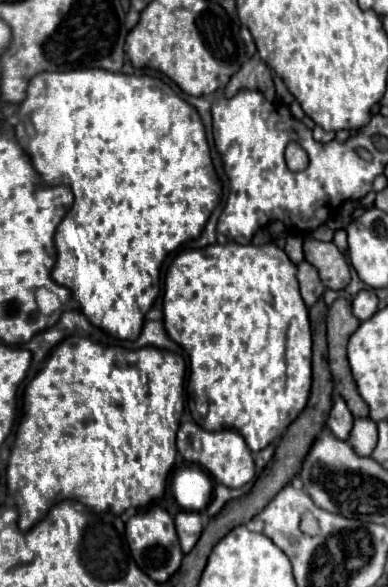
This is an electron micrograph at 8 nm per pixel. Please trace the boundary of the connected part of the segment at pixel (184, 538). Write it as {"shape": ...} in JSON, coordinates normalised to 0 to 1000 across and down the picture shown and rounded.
{"shape":[[[459,872],[454,876],[454,906],[474,944],[485,944],[521,910],[521,882],[510,872]]]}

